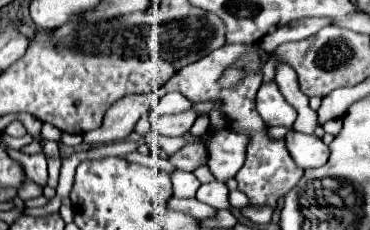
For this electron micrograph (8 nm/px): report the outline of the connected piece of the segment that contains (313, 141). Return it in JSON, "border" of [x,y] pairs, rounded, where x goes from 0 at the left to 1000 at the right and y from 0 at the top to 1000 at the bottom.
{"border":[[[781,570],[770,587],[770,630],[776,630],[797,717],[814,735],[868,726],[889,691],[889,639],[851,587]]]}

